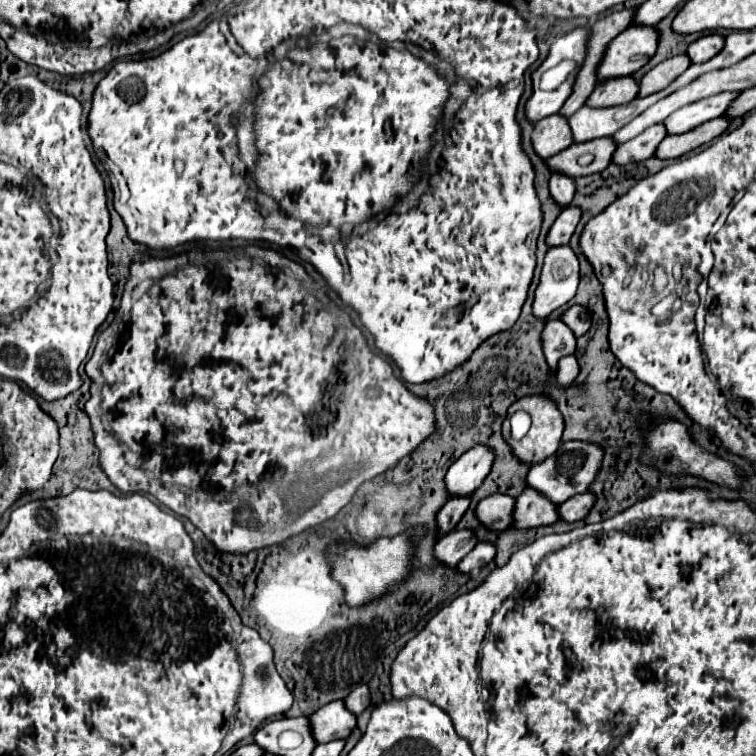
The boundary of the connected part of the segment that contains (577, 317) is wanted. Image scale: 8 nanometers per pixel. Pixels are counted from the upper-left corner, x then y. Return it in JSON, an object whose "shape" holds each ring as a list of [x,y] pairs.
{"shape":[[[573,305],[573,307],[569,307],[569,309],[563,313],[561,321],[563,321],[577,337],[581,337],[583,333],[587,333],[589,327],[591,327],[589,311],[587,311],[583,305]]]}

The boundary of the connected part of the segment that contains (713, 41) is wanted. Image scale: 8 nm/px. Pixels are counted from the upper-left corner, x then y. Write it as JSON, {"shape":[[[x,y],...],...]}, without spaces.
{"shape":[[[719,33],[703,35],[689,45],[687,55],[689,55],[691,63],[705,63],[711,57],[715,57],[723,47],[725,47],[725,37],[723,35],[719,35]]]}

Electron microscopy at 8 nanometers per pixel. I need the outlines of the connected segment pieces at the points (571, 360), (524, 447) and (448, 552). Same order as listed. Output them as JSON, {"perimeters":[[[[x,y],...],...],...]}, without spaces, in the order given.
{"perimeters":[[[[567,355],[559,361],[559,369],[557,369],[557,383],[563,387],[563,389],[569,389],[575,379],[577,379],[577,373],[579,373],[579,363],[575,359],[575,355]]],[[[537,393],[537,395],[529,395],[529,397],[521,397],[519,401],[515,401],[511,407],[509,407],[509,415],[515,413],[515,409],[525,409],[531,417],[533,417],[533,425],[529,429],[529,433],[523,437],[523,439],[513,439],[511,437],[511,431],[509,431],[509,425],[507,425],[507,419],[503,423],[503,437],[505,441],[511,445],[513,453],[525,461],[525,463],[539,463],[547,457],[551,457],[557,449],[559,449],[559,443],[561,443],[561,435],[563,435],[563,429],[565,429],[565,419],[557,407],[557,403],[547,395],[547,393]]],[[[455,529],[437,541],[435,557],[445,565],[457,565],[477,545],[477,541],[479,539],[471,529]]]]}

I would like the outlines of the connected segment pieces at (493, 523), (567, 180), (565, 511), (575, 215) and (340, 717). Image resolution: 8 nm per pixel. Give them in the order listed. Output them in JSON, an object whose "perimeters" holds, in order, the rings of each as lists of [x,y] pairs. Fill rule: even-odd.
{"perimeters":[[[[505,495],[485,497],[477,505],[475,513],[479,521],[489,529],[503,531],[513,525],[513,503],[515,503],[515,497],[505,497]]],[[[553,173],[549,181],[551,197],[561,205],[567,207],[575,195],[575,179],[573,177],[563,177],[563,173]]],[[[581,493],[559,505],[561,519],[565,521],[581,521],[589,509],[593,509],[593,493]]],[[[567,207],[561,211],[561,215],[557,217],[557,221],[553,223],[549,235],[547,235],[547,245],[555,247],[555,245],[565,245],[569,243],[571,235],[575,233],[575,227],[581,219],[581,209],[577,207]]],[[[333,701],[311,715],[311,729],[317,743],[347,739],[357,725],[357,715],[345,709],[343,701]]]]}

